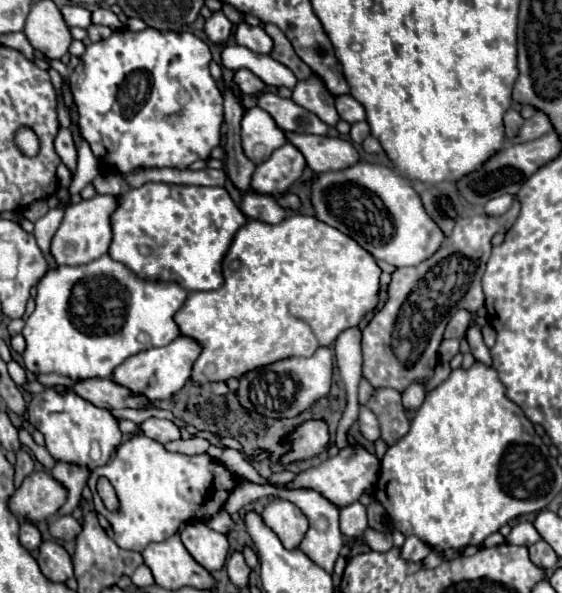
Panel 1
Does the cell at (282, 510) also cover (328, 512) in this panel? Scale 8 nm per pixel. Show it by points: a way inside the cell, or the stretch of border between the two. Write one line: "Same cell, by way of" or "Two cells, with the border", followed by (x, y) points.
Two cells, with the border (277, 496), (297, 505), (308, 518), (309, 529), (300, 548)

